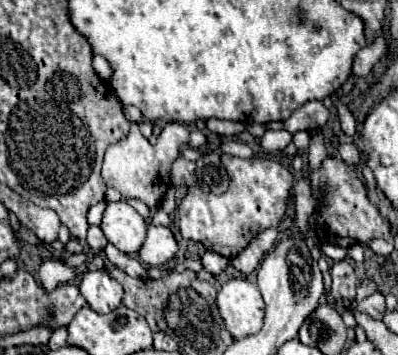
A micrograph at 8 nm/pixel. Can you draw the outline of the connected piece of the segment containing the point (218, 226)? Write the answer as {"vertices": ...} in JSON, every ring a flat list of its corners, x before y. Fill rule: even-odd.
{"vertices":[[221,155,221,161,229,171,229,189,215,195,205,193,199,187,189,187,183,203,177,207,177,215,179,229,185,239,203,243,209,251,233,259,259,231,281,223,287,211,287,195,293,187,293,175,289,167,271,159,239,159,233,155]]}

